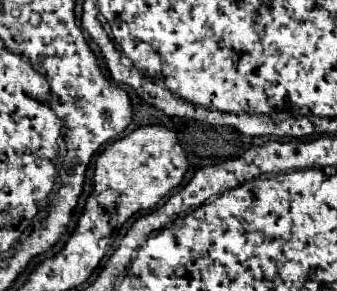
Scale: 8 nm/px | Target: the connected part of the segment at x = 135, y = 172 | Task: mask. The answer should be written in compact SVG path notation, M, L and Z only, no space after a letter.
M148 125L148 127L138 127L134 129L128 137L116 139L112 141L98 157L96 157L96 167L94 167L94 177L92 177L92 195L112 189L118 191L120 197L116 201L116 211L118 211L118 223L124 223L128 217L132 217L138 211L150 209L154 207L158 201L162 201L162 197L166 197L174 187L180 185L184 173L188 169L188 161L186 155L182 151L182 147L178 145L176 135L160 125Z

